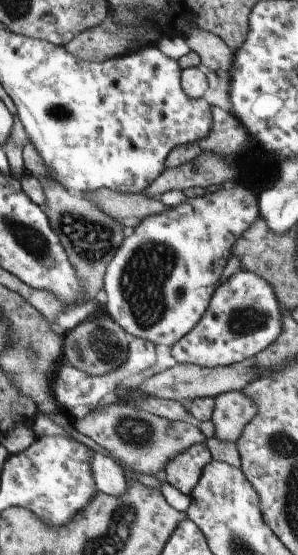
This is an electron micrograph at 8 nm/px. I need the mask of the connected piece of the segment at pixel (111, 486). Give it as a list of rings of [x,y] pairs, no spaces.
[[[92,451],[90,464],[95,487],[99,492],[108,496],[120,496],[127,491],[126,475],[113,459]]]

